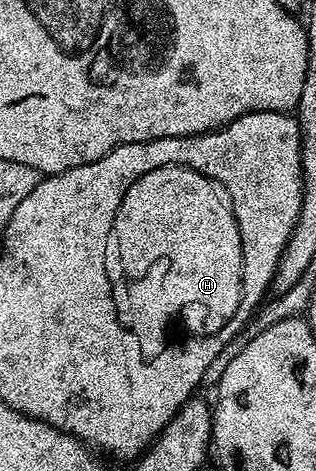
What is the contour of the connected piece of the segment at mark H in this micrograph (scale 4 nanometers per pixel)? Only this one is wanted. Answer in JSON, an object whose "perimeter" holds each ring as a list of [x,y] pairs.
{"perimeter":[[[162,166],[138,177],[126,189],[106,241],[106,277],[112,286],[116,311],[124,311],[124,319],[136,327],[136,339],[152,343],[152,350],[160,347],[160,327],[165,327],[173,314],[186,320],[192,331],[218,333],[241,307],[244,289],[242,237],[226,189],[184,166]]]}

